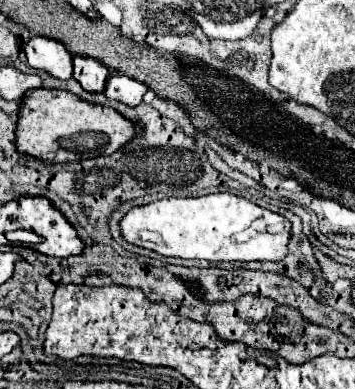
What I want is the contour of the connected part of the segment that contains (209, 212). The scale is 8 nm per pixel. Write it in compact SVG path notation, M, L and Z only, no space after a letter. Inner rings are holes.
M213 193L205 197L169 197L131 209L121 219L121 235L135 245L151 249L165 257L207 259L207 261L281 261L287 255L291 239L291 221L279 213L263 209L245 197L233 193Z

